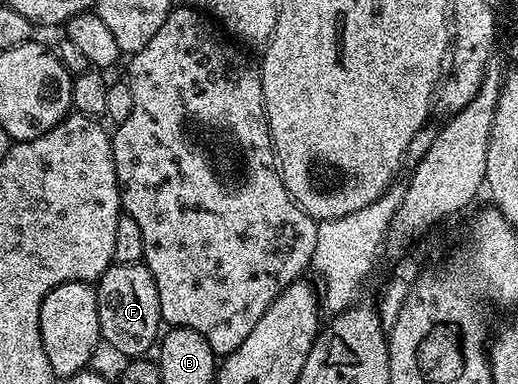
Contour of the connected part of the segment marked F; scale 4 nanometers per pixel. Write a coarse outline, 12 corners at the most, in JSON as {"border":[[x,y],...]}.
{"border":[[113,262],[95,285],[105,345],[124,358],[162,332],[145,264]]}

